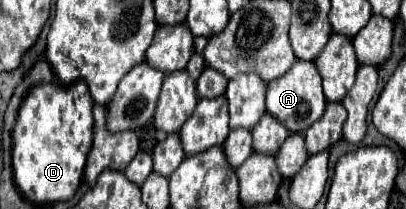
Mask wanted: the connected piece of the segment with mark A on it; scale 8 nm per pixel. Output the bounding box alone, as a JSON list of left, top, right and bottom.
[266,60,326,132]

